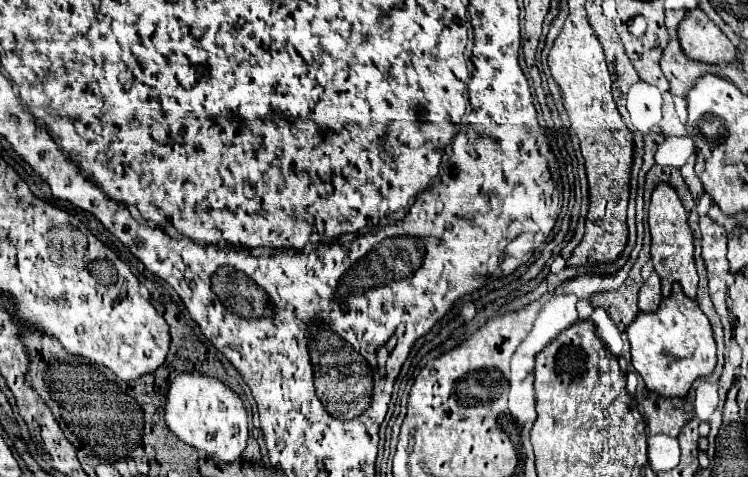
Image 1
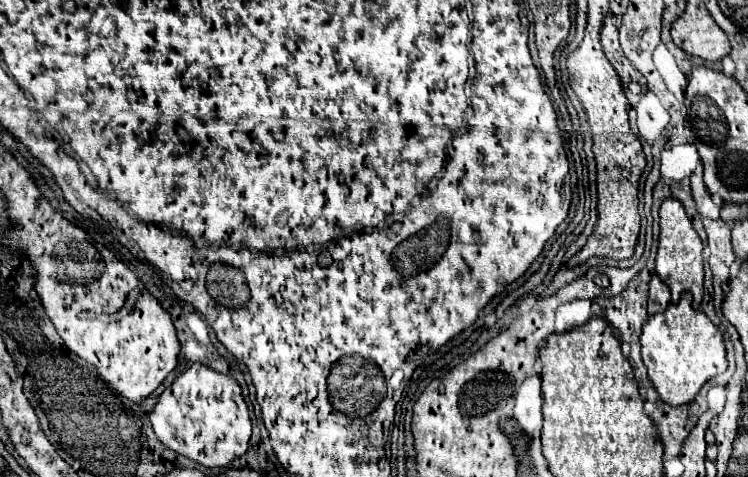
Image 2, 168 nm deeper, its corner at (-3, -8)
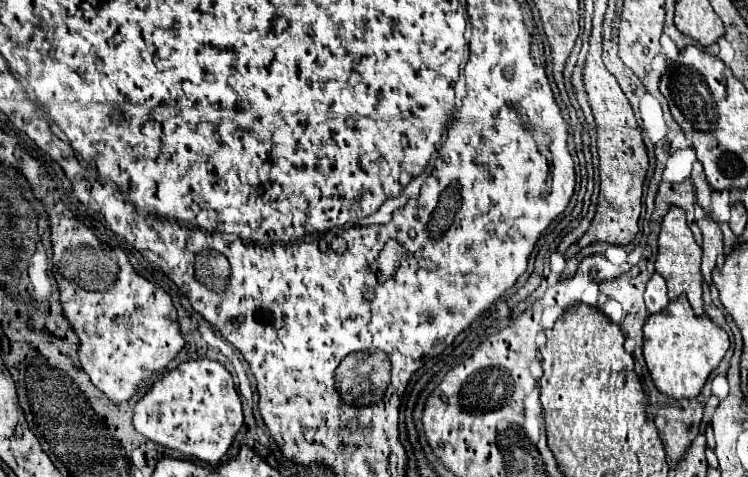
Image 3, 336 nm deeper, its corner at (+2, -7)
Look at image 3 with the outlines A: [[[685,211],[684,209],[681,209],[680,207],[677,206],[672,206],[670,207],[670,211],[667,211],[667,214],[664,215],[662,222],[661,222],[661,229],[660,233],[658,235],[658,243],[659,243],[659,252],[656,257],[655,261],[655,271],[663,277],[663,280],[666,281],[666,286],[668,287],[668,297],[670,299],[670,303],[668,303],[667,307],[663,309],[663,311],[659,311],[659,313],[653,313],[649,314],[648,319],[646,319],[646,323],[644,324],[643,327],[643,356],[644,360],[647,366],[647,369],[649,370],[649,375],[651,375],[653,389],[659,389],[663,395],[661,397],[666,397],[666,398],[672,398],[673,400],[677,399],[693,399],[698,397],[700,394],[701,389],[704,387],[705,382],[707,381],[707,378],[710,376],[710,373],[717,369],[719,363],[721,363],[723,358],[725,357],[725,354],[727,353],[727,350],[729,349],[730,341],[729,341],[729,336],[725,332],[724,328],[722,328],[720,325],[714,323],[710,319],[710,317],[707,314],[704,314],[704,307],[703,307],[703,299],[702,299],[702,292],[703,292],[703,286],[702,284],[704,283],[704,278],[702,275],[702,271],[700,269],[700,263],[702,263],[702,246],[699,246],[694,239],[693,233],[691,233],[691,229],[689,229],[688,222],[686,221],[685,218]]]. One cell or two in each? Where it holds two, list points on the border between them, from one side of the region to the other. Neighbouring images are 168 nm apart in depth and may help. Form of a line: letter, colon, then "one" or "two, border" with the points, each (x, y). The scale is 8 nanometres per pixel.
A: two, border (670, 300), (682, 293), (696, 314), (704, 314)

